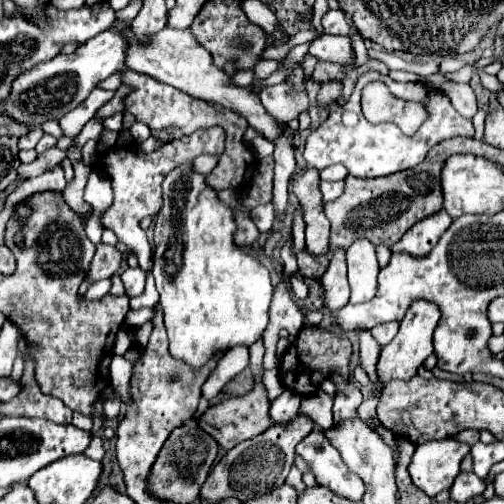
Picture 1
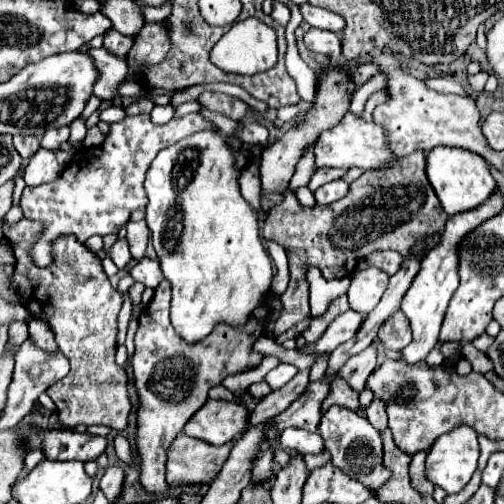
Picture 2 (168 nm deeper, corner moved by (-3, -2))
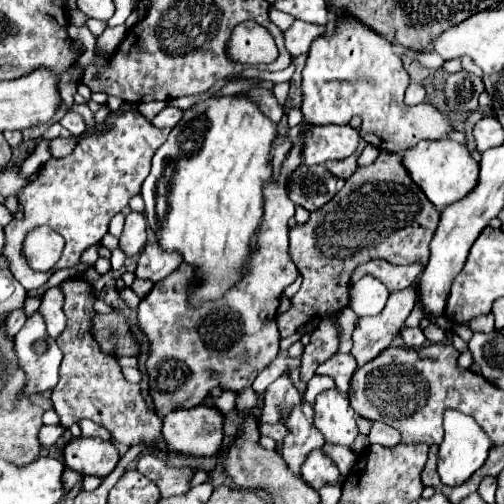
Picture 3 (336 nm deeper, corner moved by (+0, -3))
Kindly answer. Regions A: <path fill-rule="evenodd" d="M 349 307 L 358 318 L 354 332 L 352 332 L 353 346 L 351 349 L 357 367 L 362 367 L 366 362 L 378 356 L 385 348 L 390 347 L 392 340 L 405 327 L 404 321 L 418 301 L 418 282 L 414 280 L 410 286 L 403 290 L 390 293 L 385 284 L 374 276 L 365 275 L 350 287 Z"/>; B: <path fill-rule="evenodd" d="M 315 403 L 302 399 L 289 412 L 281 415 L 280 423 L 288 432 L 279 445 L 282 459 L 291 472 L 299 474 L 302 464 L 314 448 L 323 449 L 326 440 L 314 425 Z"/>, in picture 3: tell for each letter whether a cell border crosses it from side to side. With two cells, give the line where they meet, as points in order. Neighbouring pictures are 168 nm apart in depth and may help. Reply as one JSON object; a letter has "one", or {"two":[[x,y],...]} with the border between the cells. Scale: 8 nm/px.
{"A":{"two":[[390,293],[383,308],[375,315],[359,317]]},"B":"one"}

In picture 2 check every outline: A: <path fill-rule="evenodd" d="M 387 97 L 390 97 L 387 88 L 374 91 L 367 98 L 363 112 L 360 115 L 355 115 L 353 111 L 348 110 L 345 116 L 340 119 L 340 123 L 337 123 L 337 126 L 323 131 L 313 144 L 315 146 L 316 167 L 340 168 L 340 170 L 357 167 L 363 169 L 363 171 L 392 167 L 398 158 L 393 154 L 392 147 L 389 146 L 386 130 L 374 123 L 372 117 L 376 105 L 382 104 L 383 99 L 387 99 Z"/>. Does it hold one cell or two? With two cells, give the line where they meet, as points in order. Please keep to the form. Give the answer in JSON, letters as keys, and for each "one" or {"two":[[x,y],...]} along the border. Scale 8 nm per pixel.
{"A":"one"}

